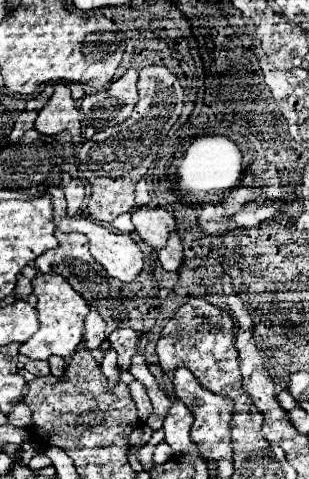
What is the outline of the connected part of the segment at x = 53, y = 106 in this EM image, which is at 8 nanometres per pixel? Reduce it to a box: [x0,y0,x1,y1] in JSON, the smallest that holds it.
[34,84,83,144]

